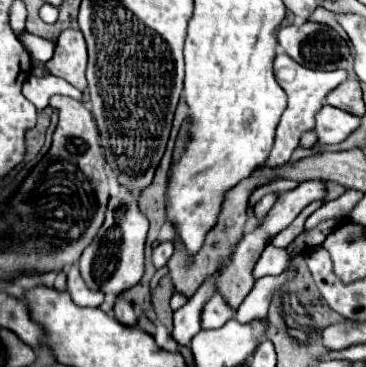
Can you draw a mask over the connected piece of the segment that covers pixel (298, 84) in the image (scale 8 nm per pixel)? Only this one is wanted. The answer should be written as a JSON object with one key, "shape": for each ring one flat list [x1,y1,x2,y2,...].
{"shape":[[279,52,275,58,275,78,279,80,281,88,287,92,287,108,281,116,281,122,277,126,277,138,275,138,275,146,271,150,271,156,267,158,265,166,279,166,285,164,293,150,299,146,301,136,305,132,315,130,315,116,319,114,319,110,325,106,325,98,331,90,335,90,341,82,347,80,347,72,345,70,335,70,335,72,323,72,323,70,309,70,301,64,297,64,291,56,287,56,285,52]]}

